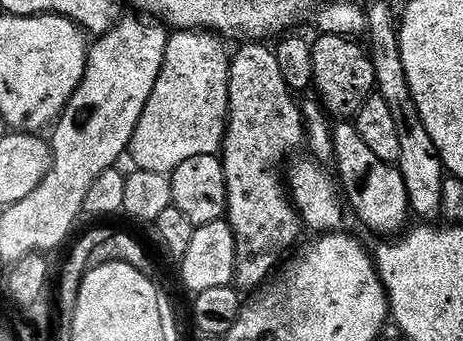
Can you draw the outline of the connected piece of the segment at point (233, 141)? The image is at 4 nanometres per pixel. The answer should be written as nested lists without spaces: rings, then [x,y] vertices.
[[[245,41],[237,52],[232,52],[229,60],[229,112],[225,129],[229,186],[225,192],[229,198],[227,222],[238,241],[235,276],[238,288],[256,288],[266,278],[272,250],[281,250],[285,243],[289,243],[289,231],[293,231],[293,215],[289,215],[289,207],[285,207],[285,199],[281,199],[281,187],[277,187],[277,159],[281,159],[281,155],[285,155],[285,151],[289,151],[289,147],[301,139],[301,131],[306,127],[300,109],[285,96],[291,87],[286,72],[277,60],[277,52],[272,46],[269,48],[265,45],[261,41]]]

